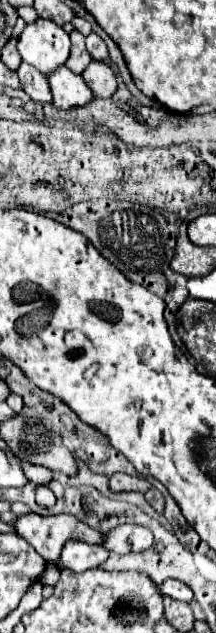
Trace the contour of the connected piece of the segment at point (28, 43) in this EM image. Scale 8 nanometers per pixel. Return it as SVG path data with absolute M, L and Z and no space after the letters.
M46 18L26 24L16 46L22 60L38 68L42 74L50 74L54 68L62 66L70 54L68 34Z

